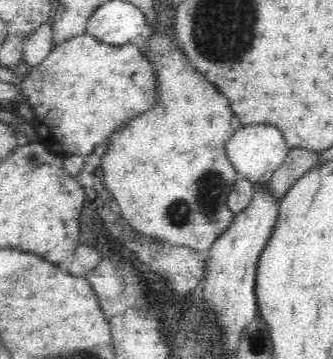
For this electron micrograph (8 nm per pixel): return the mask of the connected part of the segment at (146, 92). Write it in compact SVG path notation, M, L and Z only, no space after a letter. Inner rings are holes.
M86 32L54 45L48 56L23 79L20 87L34 112L34 120L29 127L37 135L37 142L61 157L75 154L86 157L96 145L107 141L116 125L128 123L130 117L136 117L155 102L153 71L141 52L139 42L107 45Z

